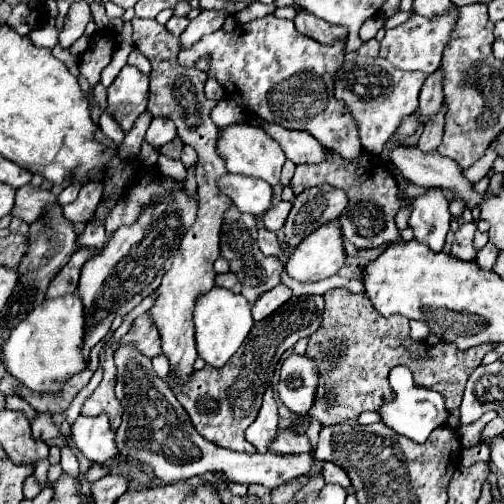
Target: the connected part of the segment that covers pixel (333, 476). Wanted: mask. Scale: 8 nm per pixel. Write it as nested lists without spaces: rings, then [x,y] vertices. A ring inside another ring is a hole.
[[[325,463],[323,465],[323,479],[325,479],[325,483],[337,483],[341,487],[349,487],[351,485],[349,477],[345,475],[345,471],[341,467],[337,467],[335,463]]]

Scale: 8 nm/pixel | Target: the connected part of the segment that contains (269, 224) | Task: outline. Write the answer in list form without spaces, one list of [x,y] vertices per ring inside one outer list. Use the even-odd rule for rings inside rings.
[[[279,201],[275,207],[271,207],[269,211],[265,211],[265,229],[269,231],[279,231],[285,225],[285,219],[291,211],[291,201]]]

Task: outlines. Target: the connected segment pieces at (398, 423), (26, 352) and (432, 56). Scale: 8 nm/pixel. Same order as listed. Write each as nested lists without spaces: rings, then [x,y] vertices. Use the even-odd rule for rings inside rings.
[[[393,367],[391,375],[389,375],[395,399],[381,405],[379,407],[379,417],[381,421],[391,427],[395,433],[401,433],[417,443],[425,443],[429,433],[437,427],[437,425],[445,425],[447,423],[447,409],[445,409],[445,399],[433,391],[433,389],[425,389],[425,387],[417,387],[413,383],[411,371],[407,367]]]
[[[77,293],[69,297],[45,299],[21,323],[17,323],[17,327],[11,329],[9,339],[1,345],[1,359],[7,373],[31,391],[55,393],[71,375],[83,371],[85,367],[85,361],[79,353],[83,335],[85,317]]]
[[[457,5],[451,7],[447,15],[437,15],[437,17],[421,17],[421,15],[411,15],[409,21],[403,25],[397,25],[389,29],[381,41],[381,57],[389,59],[397,67],[405,67],[407,71],[421,71],[421,73],[433,73],[441,65],[443,49],[449,41],[449,35],[457,23]]]

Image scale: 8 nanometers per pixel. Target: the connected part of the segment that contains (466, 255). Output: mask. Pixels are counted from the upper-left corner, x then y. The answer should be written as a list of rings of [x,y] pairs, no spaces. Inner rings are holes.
[[[467,223],[467,225],[459,227],[459,231],[455,233],[455,241],[451,245],[451,257],[463,259],[463,261],[471,261],[473,259],[473,255],[475,255],[473,233],[475,231],[477,231],[477,227],[473,223]]]

